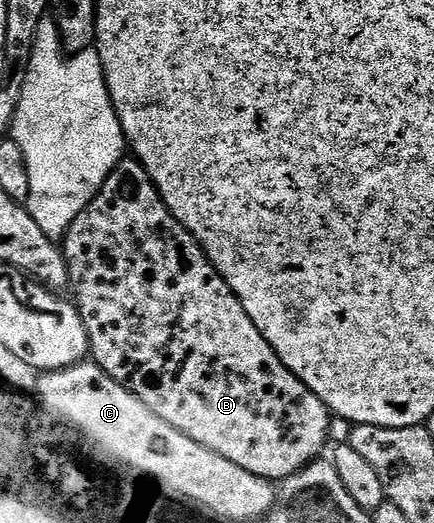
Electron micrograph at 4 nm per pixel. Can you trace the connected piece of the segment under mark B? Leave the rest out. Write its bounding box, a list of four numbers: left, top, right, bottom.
[61,159,333,483]

